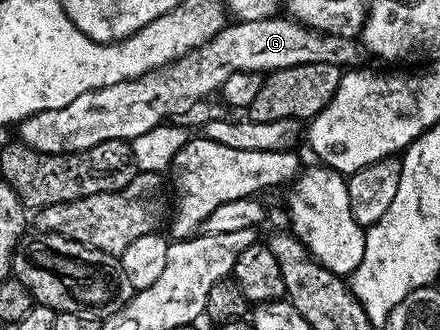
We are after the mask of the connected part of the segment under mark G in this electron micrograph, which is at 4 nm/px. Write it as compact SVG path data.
M289 17L234 21L204 45L192 49L187 55L179 55L156 71L80 93L80 97L76 97L72 105L64 105L64 109L48 109L28 116L17 124L17 138L40 153L53 155L92 149L92 145L104 141L131 141L165 124L171 118L170 111L176 110L181 103L202 99L213 91L215 94L237 71L269 73L309 63L331 63L343 69L353 69L363 62L362 55L364 51L358 39L326 35L305 27L303 23L295 23Z

